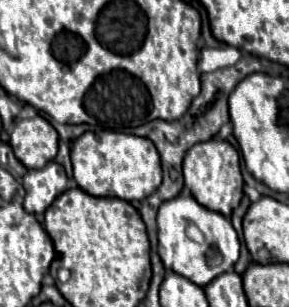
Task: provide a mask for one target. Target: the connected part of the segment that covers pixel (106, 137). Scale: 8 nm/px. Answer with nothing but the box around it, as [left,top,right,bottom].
[71,132,161,202]

